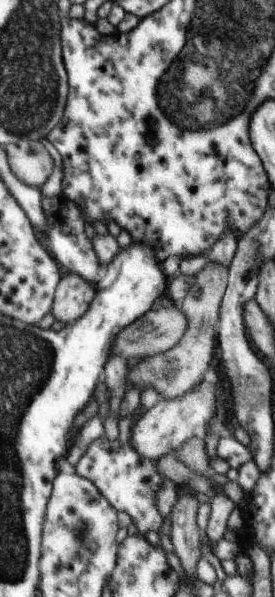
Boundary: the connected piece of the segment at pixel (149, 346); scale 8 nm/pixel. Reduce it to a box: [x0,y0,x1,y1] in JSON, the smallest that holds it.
[112,304,186,363]

